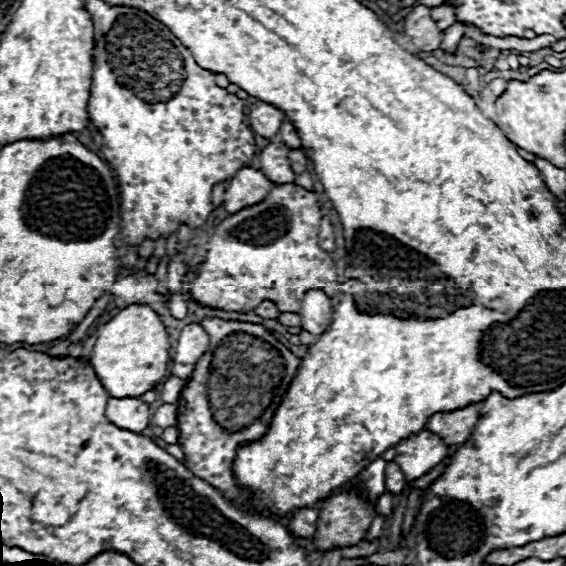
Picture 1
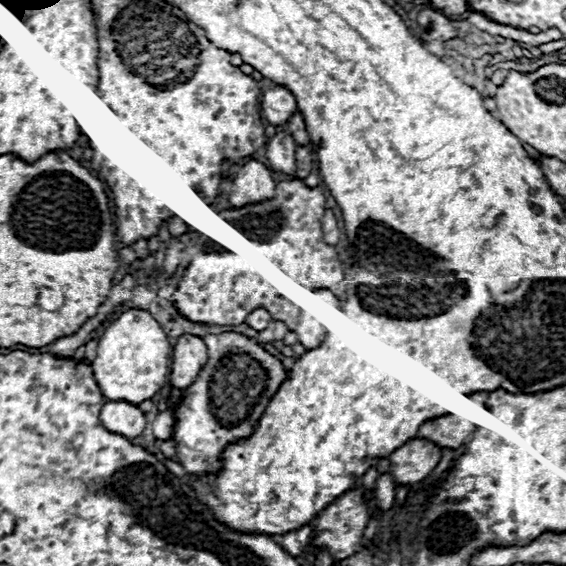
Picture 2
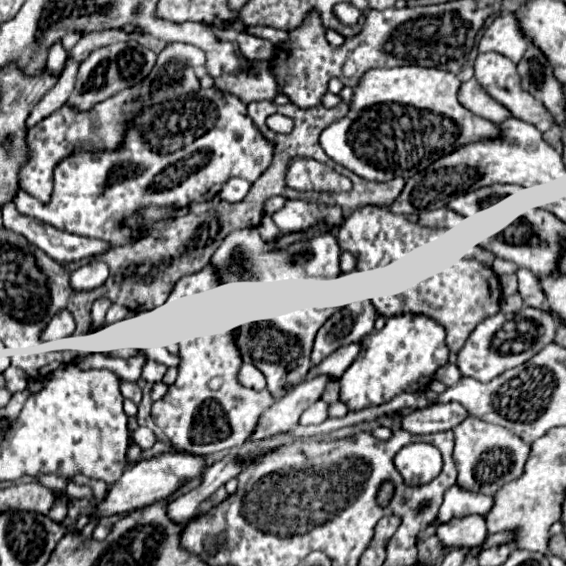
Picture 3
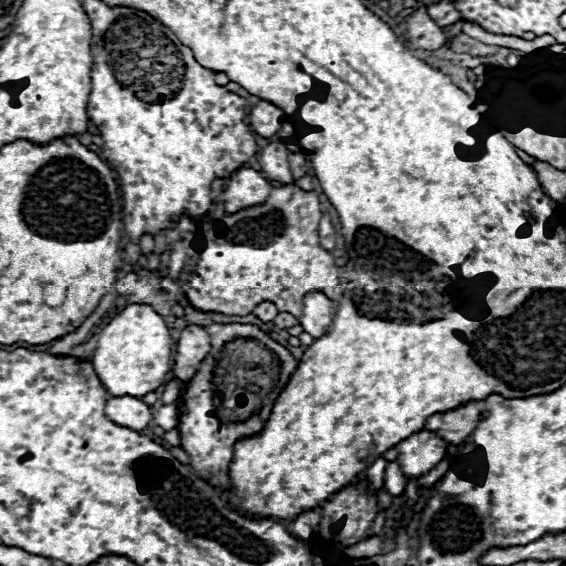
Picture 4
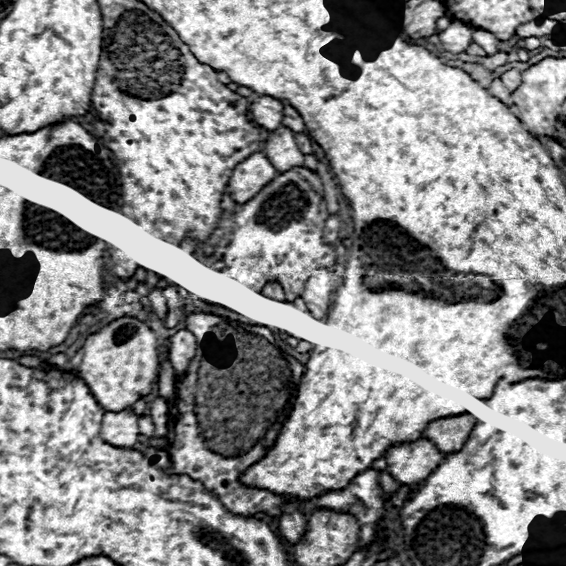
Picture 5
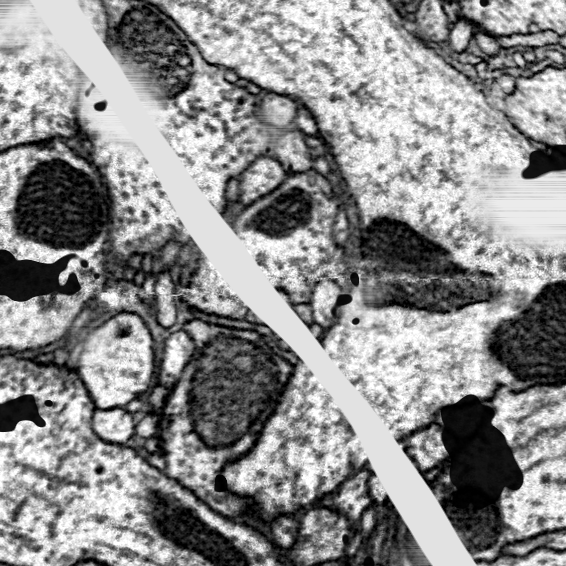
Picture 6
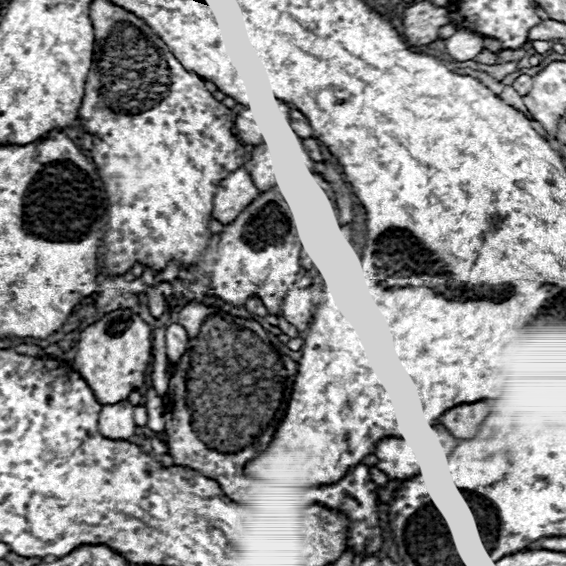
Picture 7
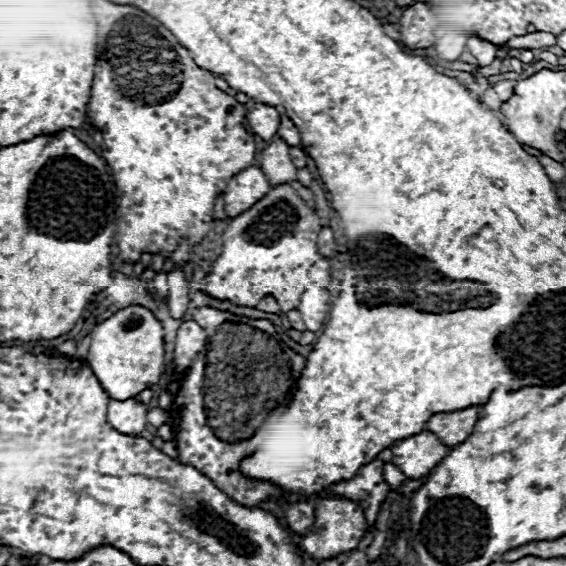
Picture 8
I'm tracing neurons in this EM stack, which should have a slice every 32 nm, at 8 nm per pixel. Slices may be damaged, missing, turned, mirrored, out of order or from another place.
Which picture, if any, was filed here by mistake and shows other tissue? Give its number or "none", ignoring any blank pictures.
3

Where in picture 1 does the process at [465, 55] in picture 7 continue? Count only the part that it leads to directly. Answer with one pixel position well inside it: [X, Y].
[452, 37]

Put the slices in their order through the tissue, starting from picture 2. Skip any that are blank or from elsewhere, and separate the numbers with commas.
2, 4, 1, 6, 8, 5, 7

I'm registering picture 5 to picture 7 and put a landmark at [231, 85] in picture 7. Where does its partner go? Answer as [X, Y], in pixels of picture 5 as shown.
[244, 75]

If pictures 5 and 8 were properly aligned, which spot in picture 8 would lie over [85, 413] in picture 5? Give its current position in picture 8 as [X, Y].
[91, 401]

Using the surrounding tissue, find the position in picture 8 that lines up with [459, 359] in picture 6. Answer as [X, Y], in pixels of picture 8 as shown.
[453, 363]

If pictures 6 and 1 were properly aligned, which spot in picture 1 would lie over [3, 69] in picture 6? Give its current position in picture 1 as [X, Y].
[18, 59]

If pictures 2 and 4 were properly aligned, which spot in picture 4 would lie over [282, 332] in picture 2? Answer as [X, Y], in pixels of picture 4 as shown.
[288, 324]

